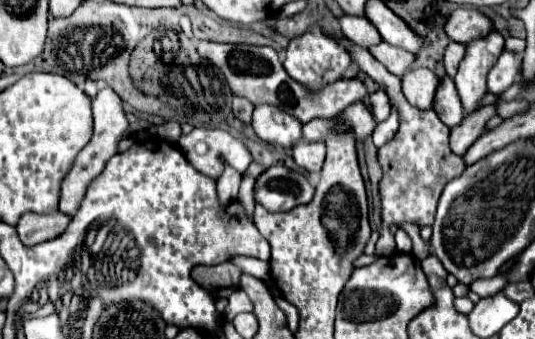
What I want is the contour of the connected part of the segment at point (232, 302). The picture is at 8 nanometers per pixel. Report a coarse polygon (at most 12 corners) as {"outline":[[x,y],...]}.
{"outline":[[235,291],[225,307],[227,321],[251,311],[247,293]]}

